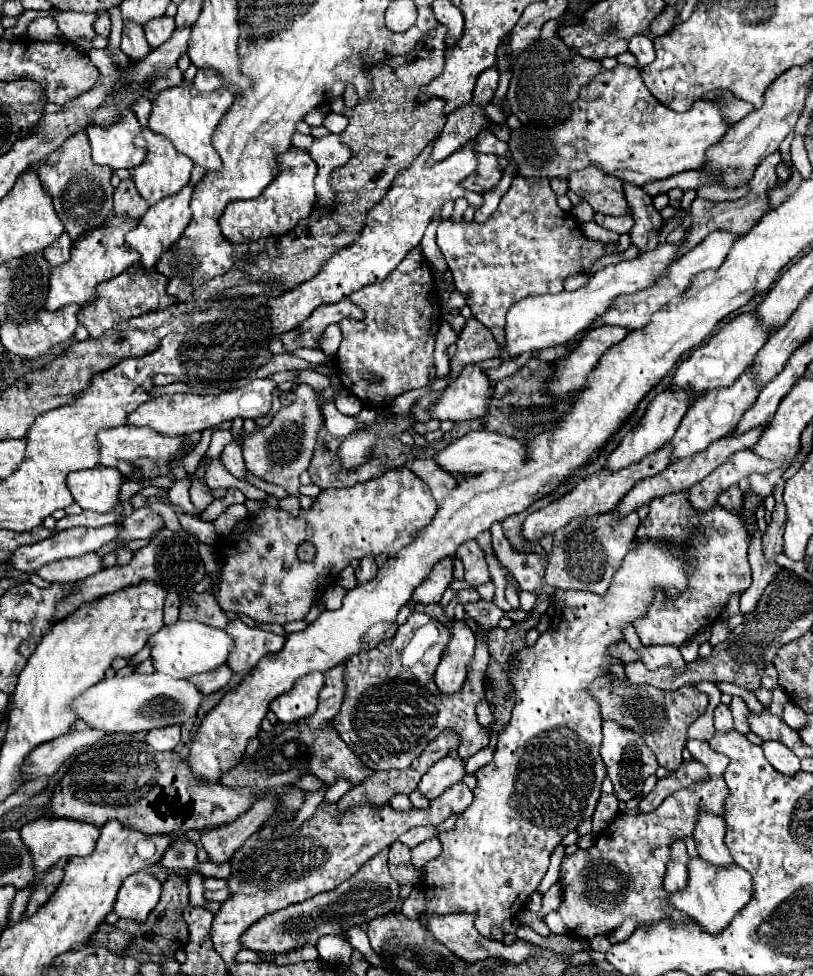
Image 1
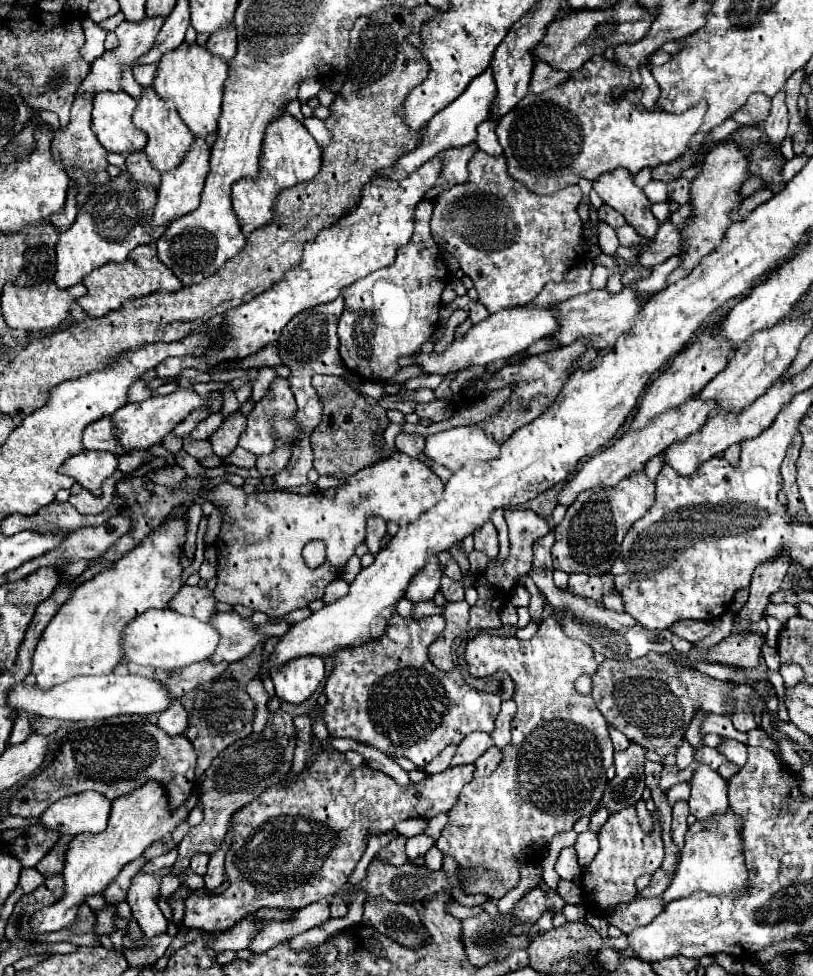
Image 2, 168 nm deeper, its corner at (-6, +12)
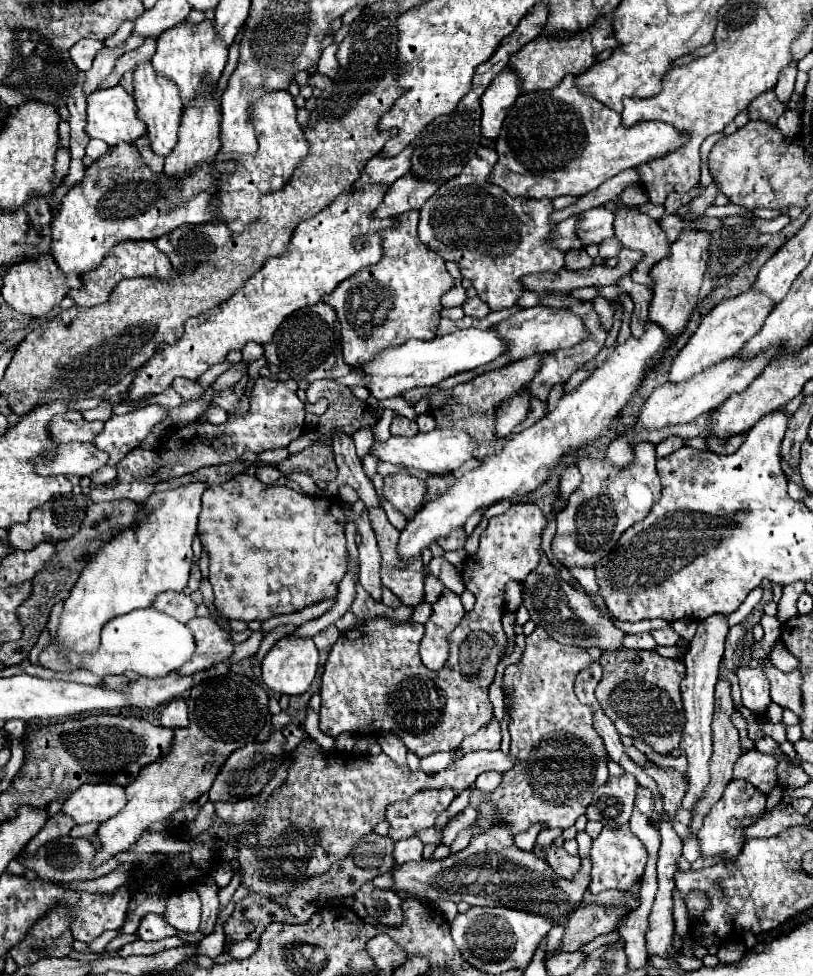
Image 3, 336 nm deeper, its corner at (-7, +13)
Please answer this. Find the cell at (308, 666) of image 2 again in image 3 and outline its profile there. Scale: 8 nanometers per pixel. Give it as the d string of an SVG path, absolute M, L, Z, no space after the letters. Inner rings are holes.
M283 637L279 639L269 653L261 661L261 671L263 671L263 681L269 689L277 693L287 693L287 695L301 695L309 689L315 671L317 671L317 661L319 661L319 651L313 643L313 639L303 639L303 637Z

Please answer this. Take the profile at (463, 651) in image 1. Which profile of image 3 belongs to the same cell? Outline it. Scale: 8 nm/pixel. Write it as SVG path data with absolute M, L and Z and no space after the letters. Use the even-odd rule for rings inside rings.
M445 589L439 601L433 605L433 613L425 623L425 635L421 639L421 661L427 669L439 671L449 655L449 633L459 625L461 617L465 615L459 595Z

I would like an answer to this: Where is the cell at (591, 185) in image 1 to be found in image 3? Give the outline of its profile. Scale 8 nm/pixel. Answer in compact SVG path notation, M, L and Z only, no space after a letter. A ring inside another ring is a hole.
M619 201L617 205L619 213L615 219L615 237L621 241L625 249L635 249L643 253L643 259L631 271L631 279L651 289L653 279L649 271L655 263L669 257L669 243L665 239L665 233L655 219L631 207L623 207Z

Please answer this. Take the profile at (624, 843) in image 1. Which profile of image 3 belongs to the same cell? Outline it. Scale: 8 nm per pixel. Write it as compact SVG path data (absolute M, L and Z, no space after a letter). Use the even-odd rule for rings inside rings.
M629 825L621 827L617 831L609 831L609 827L603 827L601 835L593 841L591 847L591 861L593 861L593 871L591 871L591 883L589 891L601 893L605 889L629 889L639 881L643 875L645 863L647 863L647 851L639 843L639 839L631 833Z

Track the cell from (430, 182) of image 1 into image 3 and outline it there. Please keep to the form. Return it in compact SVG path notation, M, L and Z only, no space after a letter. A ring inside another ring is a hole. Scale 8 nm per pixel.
M365 187L365 191L345 191L341 193L333 203L329 203L329 207L325 207L323 211L319 211L317 215L313 215L313 219L301 221L297 225L297 229L293 231L289 249L279 255L279 257L269 257L265 261L265 265L253 275L249 277L243 287L239 287L225 303L203 311L197 317L191 317L185 321L185 331L183 335L173 343L161 343L157 347L157 353L153 355L153 359L149 359L143 367L139 367L135 371L135 379L129 385L127 397L125 401L139 401L143 399L147 393L163 393L171 381L175 377L187 377L187 379L197 379L201 377L211 365L223 363L225 357L235 351L235 349L243 349L247 341L255 341L255 343L269 343L269 339L273 339L273 333L277 331L277 327L281 325L281 321L291 315L293 311L313 305L317 301L321 301L325 295L329 295L335 285L339 285L343 279L347 279L349 275L355 275L357 271L377 263L381 259L381 237L379 231L385 227L393 227L395 219L373 219L371 213L375 211L375 207L381 203L383 195L387 193L387 187Z

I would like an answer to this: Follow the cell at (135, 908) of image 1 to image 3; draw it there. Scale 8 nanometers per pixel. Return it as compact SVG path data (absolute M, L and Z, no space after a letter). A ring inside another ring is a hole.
M149 913L149 915L145 915L145 919L141 921L141 927L139 927L137 935L139 935L143 941L159 941L159 939L177 935L177 929L175 929L175 927L169 927L169 923L165 923L165 919L161 919L161 915Z

